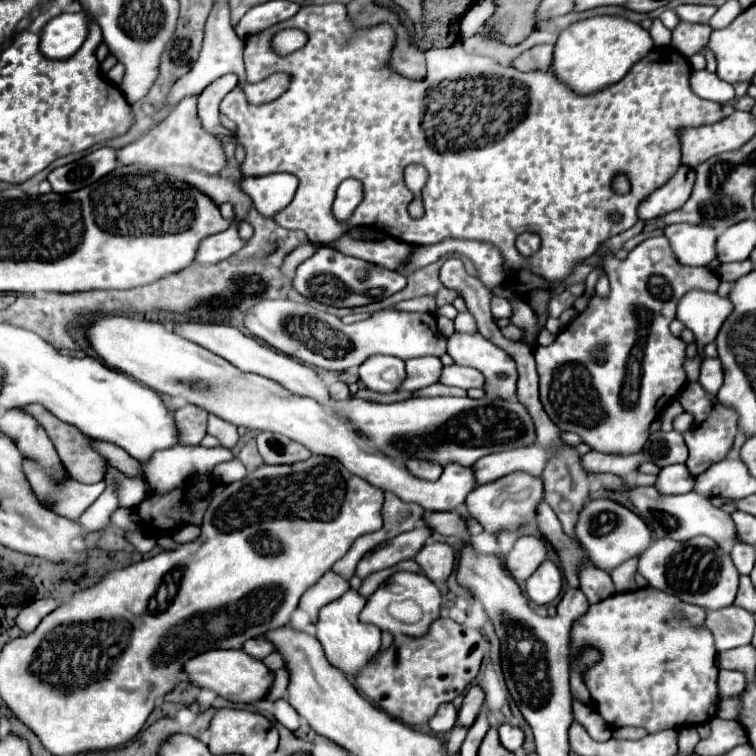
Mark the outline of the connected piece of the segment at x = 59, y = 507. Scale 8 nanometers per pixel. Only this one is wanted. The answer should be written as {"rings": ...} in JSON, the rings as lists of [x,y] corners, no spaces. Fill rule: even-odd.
{"rings":[[[23,462],[23,470],[29,476],[31,488],[37,494],[37,498],[49,500],[51,506],[57,510],[57,514],[75,522],[105,490],[103,482],[93,486],[83,486],[73,478],[65,480],[63,484],[53,484],[49,478],[45,478],[45,474],[41,474],[41,468],[35,466],[35,462]]]}

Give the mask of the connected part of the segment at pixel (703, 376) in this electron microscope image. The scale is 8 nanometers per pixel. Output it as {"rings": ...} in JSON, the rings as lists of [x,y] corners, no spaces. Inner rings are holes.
{"rings":[[[706,357],[700,366],[699,383],[707,392],[717,394],[723,384],[723,380],[724,374],[719,358]]]}

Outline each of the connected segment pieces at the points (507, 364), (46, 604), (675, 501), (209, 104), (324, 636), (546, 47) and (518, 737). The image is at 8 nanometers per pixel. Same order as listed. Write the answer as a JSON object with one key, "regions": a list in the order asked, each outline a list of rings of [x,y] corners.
{"regions":[[[[451,334],[449,336],[449,346],[447,346],[447,354],[455,360],[455,364],[459,366],[469,366],[469,368],[477,368],[483,376],[485,376],[485,392],[499,396],[499,398],[511,398],[517,390],[517,370],[515,370],[515,362],[513,358],[501,350],[499,346],[495,346],[493,342],[489,342],[487,338],[483,338],[481,334]]],[[[35,600],[21,608],[21,612],[15,618],[15,624],[19,626],[19,630],[23,630],[23,634],[31,634],[39,626],[39,622],[57,606],[59,602],[55,600]]],[[[633,486],[627,496],[633,500],[633,504],[637,506],[637,510],[641,512],[645,524],[653,530],[655,538],[673,538],[673,540],[691,540],[697,536],[707,536],[711,540],[715,540],[717,544],[735,544],[739,542],[737,538],[737,530],[735,530],[735,522],[731,518],[729,512],[715,508],[709,498],[695,494],[695,492],[687,492],[687,494],[673,494],[673,496],[663,496],[655,490],[655,486]]],[[[225,74],[225,76],[217,78],[215,82],[211,82],[197,96],[197,116],[199,116],[205,132],[209,132],[213,136],[234,135],[227,128],[223,128],[223,124],[219,120],[219,102],[225,98],[227,92],[231,92],[235,88],[235,84],[237,84],[237,76],[235,74]]],[[[347,590],[341,598],[329,602],[319,610],[317,618],[317,640],[321,642],[327,660],[345,674],[357,674],[357,670],[381,648],[381,630],[375,624],[361,624],[359,612],[363,610],[367,598],[357,590]]],[[[541,44],[541,46],[535,46],[535,48],[523,52],[523,54],[513,62],[513,66],[515,66],[517,70],[521,70],[521,72],[549,70],[551,60],[553,60],[553,46],[551,46],[551,44]]],[[[501,724],[499,726],[499,740],[509,752],[515,752],[523,744],[523,732],[519,728],[509,726],[509,724]]]]}

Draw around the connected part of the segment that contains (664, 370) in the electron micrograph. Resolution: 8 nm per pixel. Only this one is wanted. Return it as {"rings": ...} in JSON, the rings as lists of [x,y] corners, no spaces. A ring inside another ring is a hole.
{"rings":[[[665,236],[647,238],[635,246],[625,260],[619,260],[609,248],[601,246],[601,266],[609,278],[609,294],[601,298],[593,294],[587,310],[579,313],[575,320],[559,332],[553,344],[537,346],[535,362],[539,374],[539,396],[549,418],[561,430],[579,434],[591,450],[629,456],[643,450],[643,444],[649,438],[651,422],[659,418],[663,406],[667,406],[687,382],[685,370],[681,366],[685,358],[685,342],[669,332],[669,322],[675,318],[675,306],[687,290],[699,288],[715,292],[719,286],[719,276],[705,268],[681,266],[677,258],[673,258]],[[570,362],[567,374],[567,370],[561,370],[561,366]],[[549,390],[563,392],[561,400],[549,400]]]}

